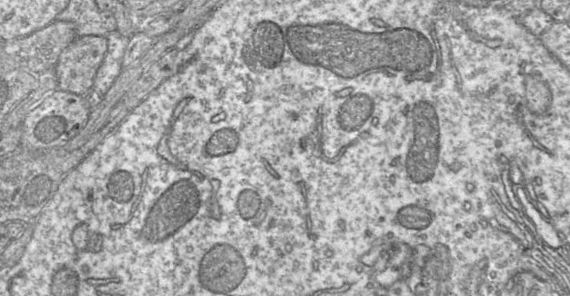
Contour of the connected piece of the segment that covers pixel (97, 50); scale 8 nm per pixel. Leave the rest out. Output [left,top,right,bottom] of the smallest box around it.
[54,37,107,97]

